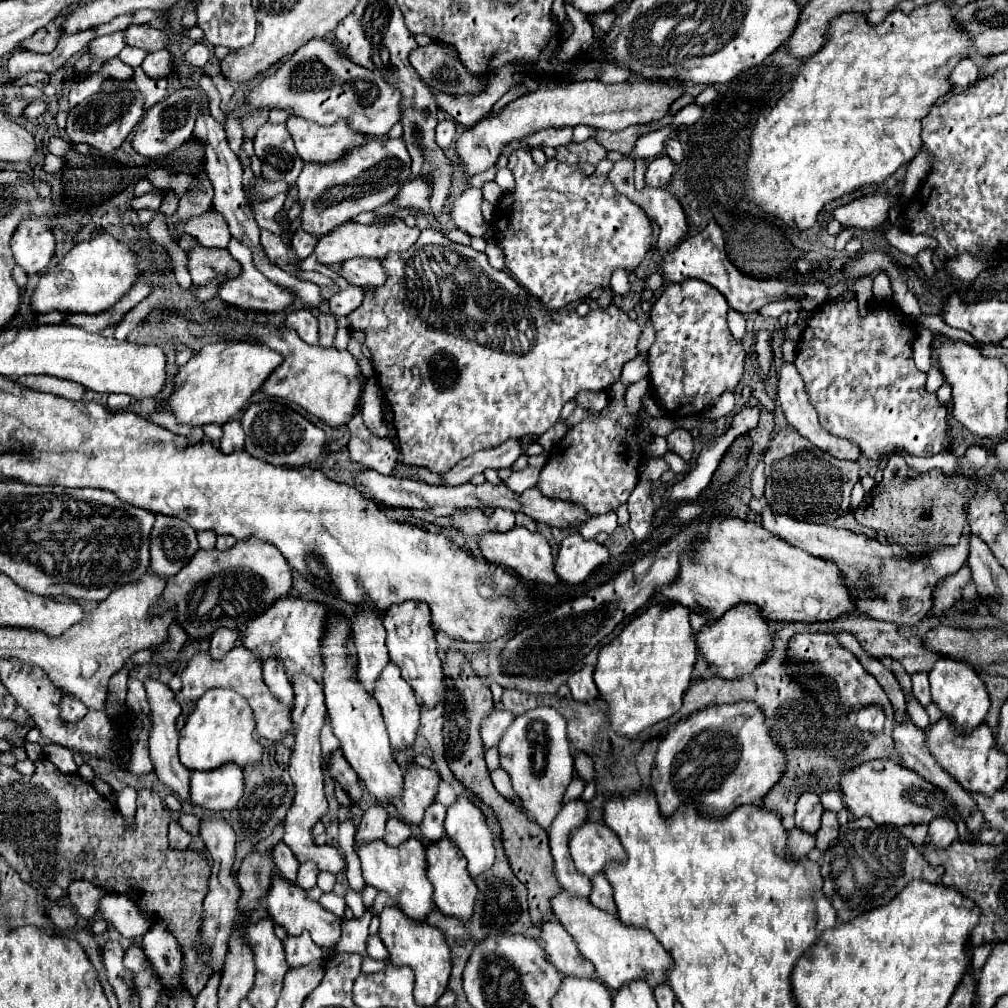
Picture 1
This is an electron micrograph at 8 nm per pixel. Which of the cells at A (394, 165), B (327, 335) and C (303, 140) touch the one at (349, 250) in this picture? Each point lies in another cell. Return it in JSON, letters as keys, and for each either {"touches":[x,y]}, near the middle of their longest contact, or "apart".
{"A":{"touches":[336,227]},"B":"apart","C":"apart"}

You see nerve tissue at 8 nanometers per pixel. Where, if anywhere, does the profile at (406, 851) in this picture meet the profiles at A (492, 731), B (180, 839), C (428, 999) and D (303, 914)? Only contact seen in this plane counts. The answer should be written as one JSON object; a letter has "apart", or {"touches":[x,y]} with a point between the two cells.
{"A":"apart","B":"apart","C":{"touches":[408,916]},"D":"apart"}

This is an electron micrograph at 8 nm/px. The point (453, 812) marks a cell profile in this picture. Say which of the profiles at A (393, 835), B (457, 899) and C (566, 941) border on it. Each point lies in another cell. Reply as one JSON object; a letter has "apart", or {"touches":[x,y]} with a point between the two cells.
{"A":"apart","B":{"touches":[461,852]},"C":"apart"}

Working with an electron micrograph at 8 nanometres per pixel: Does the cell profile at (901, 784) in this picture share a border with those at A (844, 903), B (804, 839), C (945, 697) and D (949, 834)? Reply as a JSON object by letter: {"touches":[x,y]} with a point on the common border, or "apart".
{"A":{"touches":[875,821]},"B":"apart","C":"apart","D":{"touches":[936,816]}}

